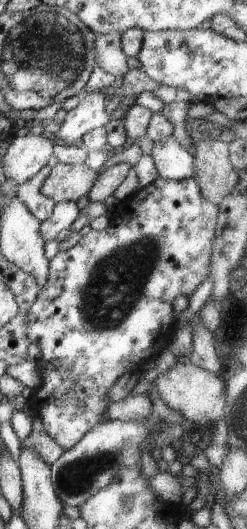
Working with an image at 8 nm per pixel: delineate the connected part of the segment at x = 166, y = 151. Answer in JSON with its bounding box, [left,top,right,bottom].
[150,135,196,180]

